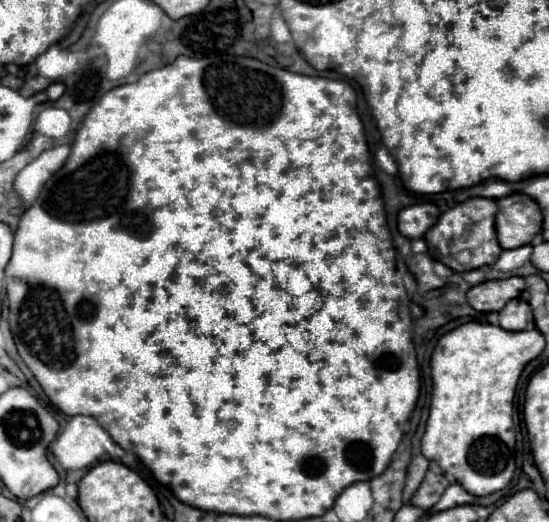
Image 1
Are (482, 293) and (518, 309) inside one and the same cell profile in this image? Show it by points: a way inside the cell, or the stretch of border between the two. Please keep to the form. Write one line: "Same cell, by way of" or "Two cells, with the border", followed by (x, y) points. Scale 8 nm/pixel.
Two cells, with the border (499, 312), (507, 305), (507, 302), (509, 302), (509, 300), (514, 300), (515, 298), (519, 297)

